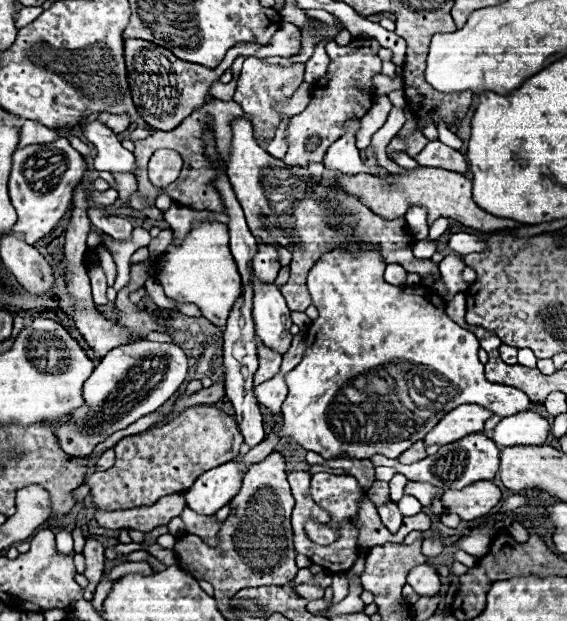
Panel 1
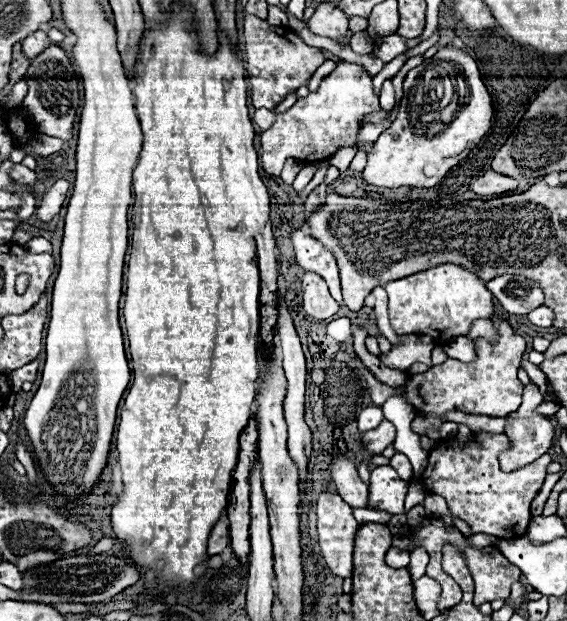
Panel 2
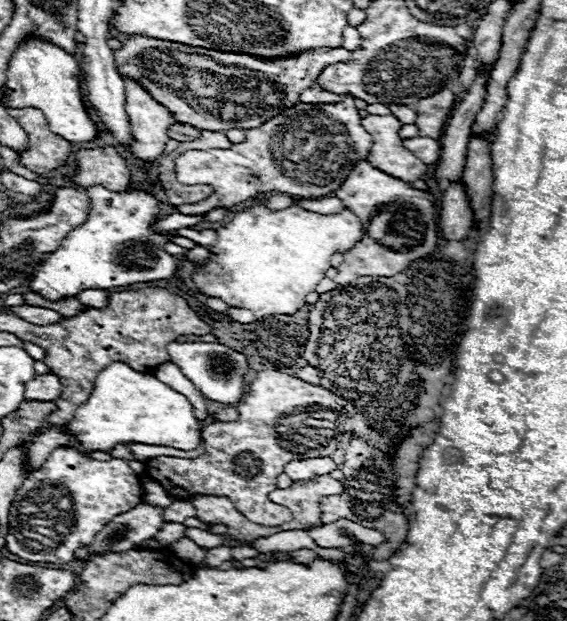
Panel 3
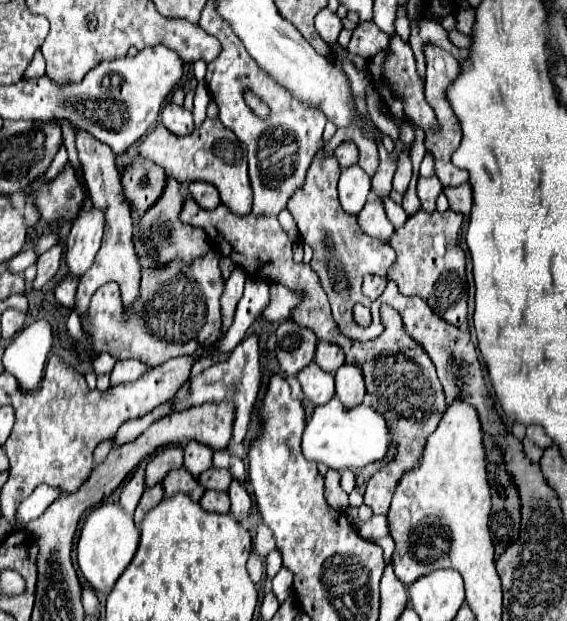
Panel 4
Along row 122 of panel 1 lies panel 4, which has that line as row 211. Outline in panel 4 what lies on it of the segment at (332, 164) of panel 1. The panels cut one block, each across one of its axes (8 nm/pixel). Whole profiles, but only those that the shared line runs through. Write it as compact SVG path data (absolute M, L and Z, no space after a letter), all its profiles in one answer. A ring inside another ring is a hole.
M358 164L342 170L338 194L342 208L348 214L358 214L364 208L370 194L370 176Z

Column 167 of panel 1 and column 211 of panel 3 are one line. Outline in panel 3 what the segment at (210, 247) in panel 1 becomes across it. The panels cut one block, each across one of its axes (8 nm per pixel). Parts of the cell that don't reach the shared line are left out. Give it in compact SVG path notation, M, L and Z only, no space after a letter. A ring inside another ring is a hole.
M256 200L252 206L236 212L228 224L218 228L218 240L212 248L210 262L208 266L194 270L194 282L196 288L204 294L222 298L230 306L248 308L254 312L256 318L268 314L294 314L306 304L306 294L314 292L316 284L324 278L326 270L330 268L330 258L336 252L346 254L356 242L360 242L362 234L364 224L346 208L338 214L316 214L298 206L272 212Z

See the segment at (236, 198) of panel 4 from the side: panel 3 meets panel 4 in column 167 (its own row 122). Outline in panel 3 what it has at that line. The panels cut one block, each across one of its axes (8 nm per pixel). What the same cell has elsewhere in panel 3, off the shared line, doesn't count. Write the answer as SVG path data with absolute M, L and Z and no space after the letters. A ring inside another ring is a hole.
M126 78L126 114L130 120L130 130L132 130L132 146L130 146L130 154L136 160L148 160L154 162L158 158L162 158L164 154L164 146L170 140L168 138L168 126L174 122L174 118L170 116L170 112L160 106L156 100L152 100L152 96L148 96L148 92L138 86L134 80Z

